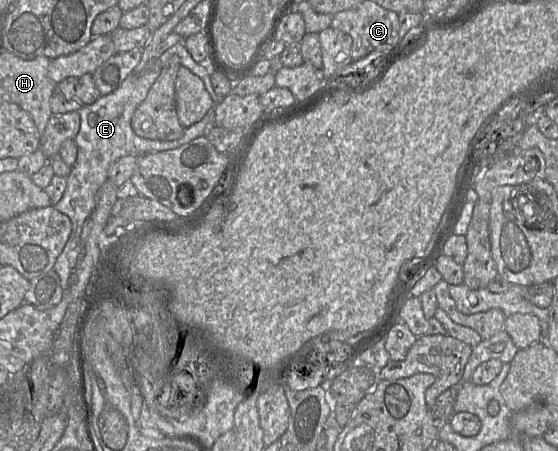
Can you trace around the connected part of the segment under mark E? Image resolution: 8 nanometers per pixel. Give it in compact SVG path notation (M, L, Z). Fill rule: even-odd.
M185 39L175 44L160 57L151 60L141 72L132 72L122 84L112 93L100 96L93 104L82 106L79 110L80 129L74 138L77 146L77 159L71 167L71 172L67 176L67 187L61 200L54 208L66 215L72 224L72 231L63 251L57 258L53 270L60 278L63 289L68 287L68 281L72 274L79 254L81 253L81 232L86 219L93 212L96 205L96 194L101 186L107 181L108 172L112 165L125 156L142 156L148 153L156 153L179 148L192 140L205 136L215 125L216 109L210 109L202 119L202 123L184 129L181 138L173 141L149 140L137 136L132 127L131 119L137 107L145 100L152 85L159 77L162 69L169 62L173 55L180 58L183 67L188 68L197 75L203 82L207 92L215 105L219 105L224 97L218 96L211 82L211 69L197 63L189 54L185 47Z

